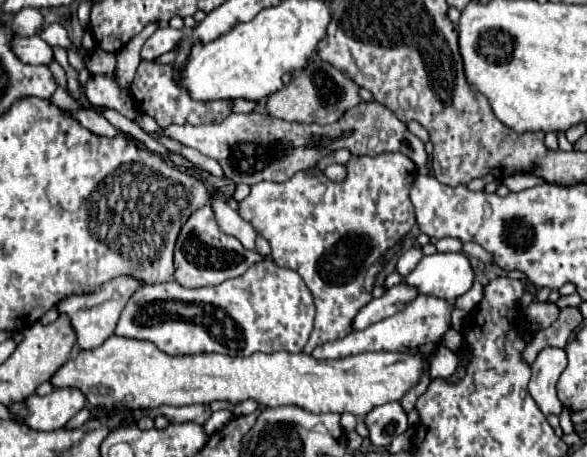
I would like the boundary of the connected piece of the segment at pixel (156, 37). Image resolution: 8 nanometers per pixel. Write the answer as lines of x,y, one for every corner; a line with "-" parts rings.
171,26
157,28
157,32
145,42
141,56
145,60
153,60
153,58
157,58
157,56
161,56
165,52
171,52
183,40
183,36
185,36
183,30
175,30

